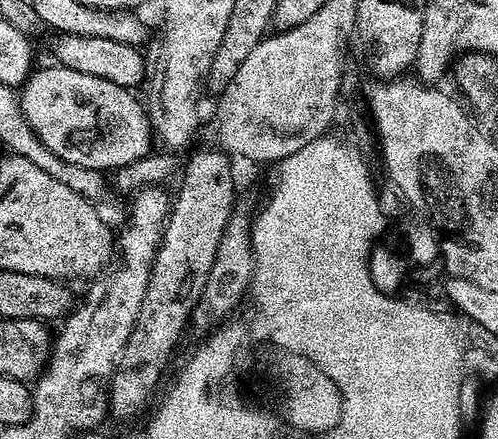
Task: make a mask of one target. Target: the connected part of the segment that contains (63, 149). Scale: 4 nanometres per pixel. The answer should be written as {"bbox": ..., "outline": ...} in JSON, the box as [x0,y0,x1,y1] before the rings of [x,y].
{"bbox":[20,66,156,173],"outline":[[[39,66],[30,72],[20,88],[20,102],[28,125],[56,157],[72,165],[84,165],[84,169],[113,173],[151,154],[150,142],[153,144],[156,136],[147,108],[133,90],[104,81],[104,77],[53,66]]]}

